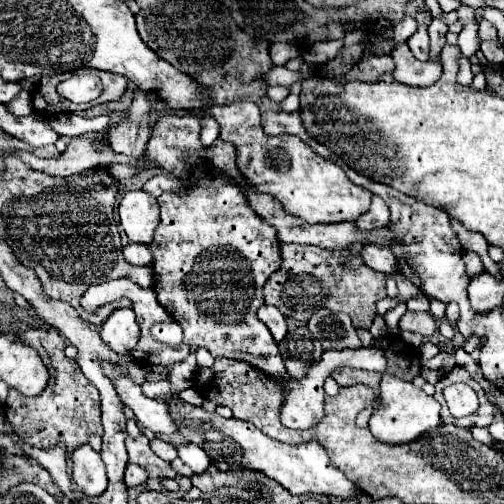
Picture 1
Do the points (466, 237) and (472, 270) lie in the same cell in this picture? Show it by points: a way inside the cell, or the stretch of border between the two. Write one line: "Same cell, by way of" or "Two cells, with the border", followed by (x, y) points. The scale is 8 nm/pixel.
Two cells, with the border (464, 252), (474, 251), (475, 253), (477, 253), (477, 255), (481, 257), (483, 265), (486, 269)

